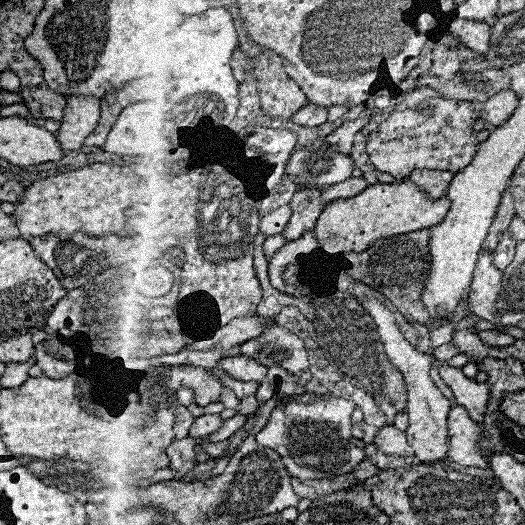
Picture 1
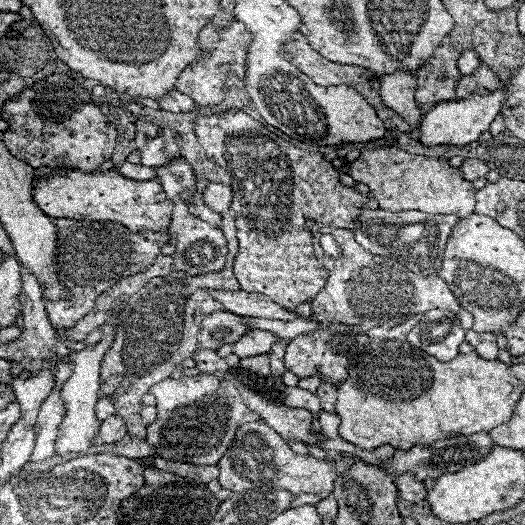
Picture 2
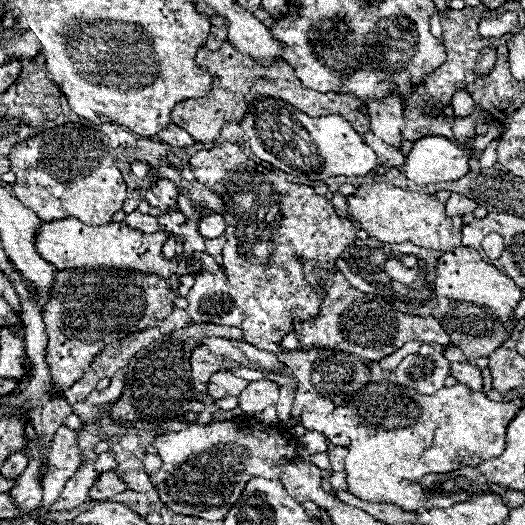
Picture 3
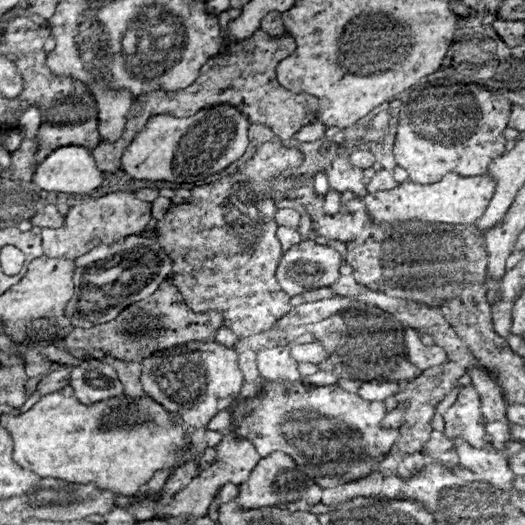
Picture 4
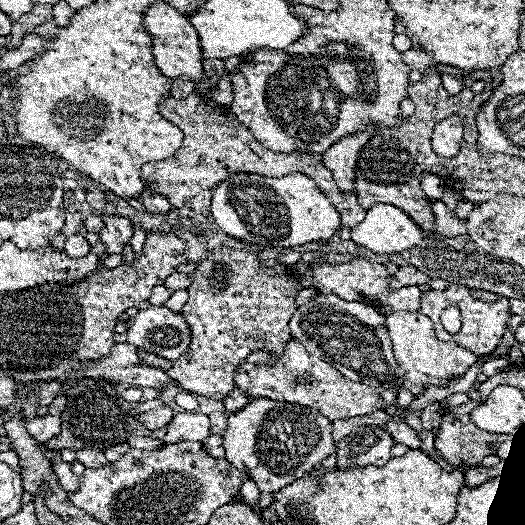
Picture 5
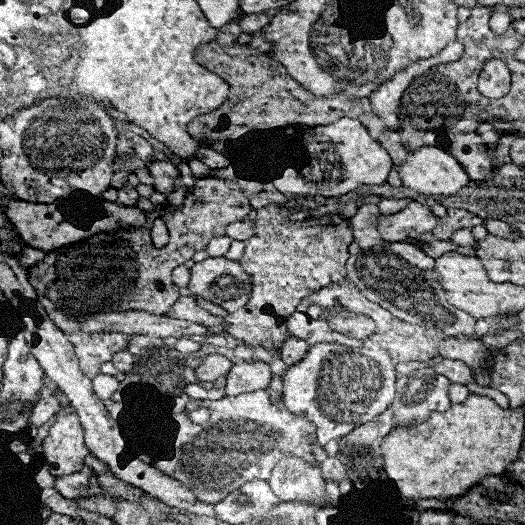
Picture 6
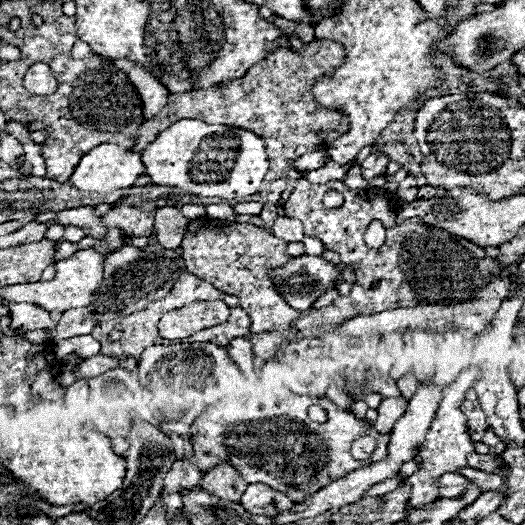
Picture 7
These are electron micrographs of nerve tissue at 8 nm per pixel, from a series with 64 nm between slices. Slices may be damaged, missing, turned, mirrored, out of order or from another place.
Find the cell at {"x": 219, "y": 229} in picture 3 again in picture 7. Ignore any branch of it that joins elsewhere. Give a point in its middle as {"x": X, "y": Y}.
{"x": 289, "y": 229}

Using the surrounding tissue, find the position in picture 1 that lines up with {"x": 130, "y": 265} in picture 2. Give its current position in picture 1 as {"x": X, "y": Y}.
{"x": 364, "y": 277}

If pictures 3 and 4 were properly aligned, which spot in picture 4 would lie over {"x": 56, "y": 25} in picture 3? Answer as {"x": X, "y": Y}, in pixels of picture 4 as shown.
{"x": 432, "y": 8}

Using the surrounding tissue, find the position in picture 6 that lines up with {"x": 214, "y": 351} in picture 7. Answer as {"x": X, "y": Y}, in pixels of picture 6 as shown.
{"x": 320, "y": 351}

